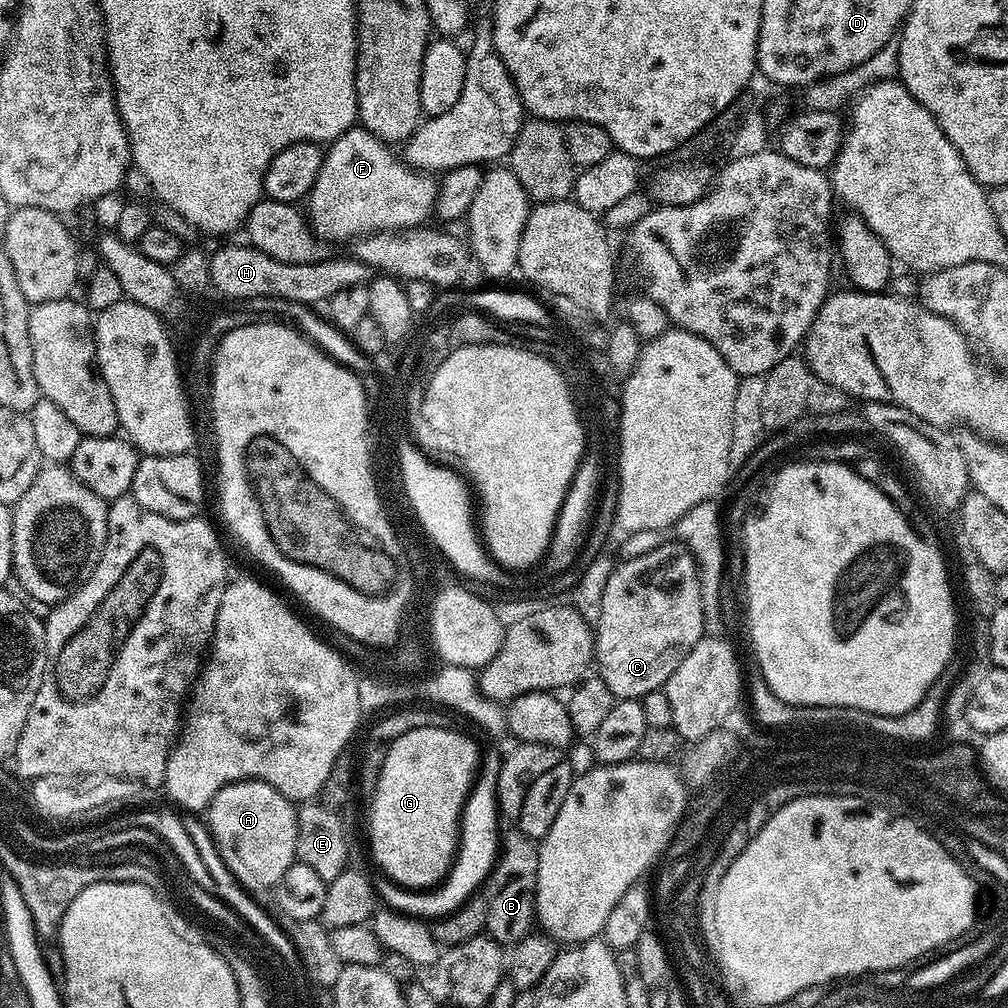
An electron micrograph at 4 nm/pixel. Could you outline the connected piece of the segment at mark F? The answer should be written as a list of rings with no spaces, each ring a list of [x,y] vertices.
[[[362,126],[346,130],[346,134],[327,145],[322,170],[318,170],[318,178],[306,197],[306,215],[321,240],[351,242],[358,236],[368,236],[372,232],[398,232],[406,228],[419,228],[433,219],[437,181],[428,172],[417,171],[392,152],[395,151],[389,145]]]

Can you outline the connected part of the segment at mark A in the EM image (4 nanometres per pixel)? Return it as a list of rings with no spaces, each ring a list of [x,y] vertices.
[[[239,780],[218,790],[218,794],[214,794],[214,798],[207,806],[206,823],[220,850],[225,853],[233,850],[237,860],[251,878],[268,890],[275,889],[278,878],[282,878],[282,874],[286,874],[286,870],[290,870],[290,866],[297,863],[298,822],[296,821],[296,808],[293,801],[288,800],[281,792],[274,790],[274,786],[270,786],[266,782]]]

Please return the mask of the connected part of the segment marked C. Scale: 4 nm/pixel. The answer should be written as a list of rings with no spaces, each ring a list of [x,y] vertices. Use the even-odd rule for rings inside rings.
[[[662,542],[654,550],[633,560],[617,563],[602,593],[601,617],[594,625],[594,664],[600,679],[606,682],[613,697],[640,700],[647,692],[663,689],[674,674],[678,662],[703,640],[702,594],[696,557],[679,542]]]

